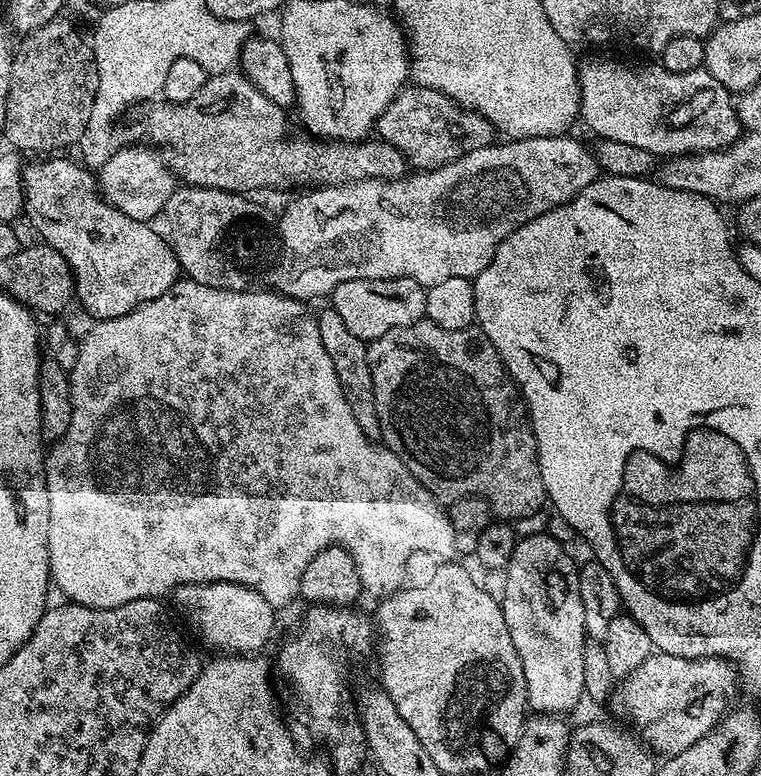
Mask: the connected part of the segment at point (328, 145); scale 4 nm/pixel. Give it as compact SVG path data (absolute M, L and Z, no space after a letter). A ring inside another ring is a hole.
M231 70L216 75L209 75L206 86L190 98L190 102L181 104L161 103L161 108L156 108L152 112L152 125L149 126L148 132L152 135L151 143L165 144L166 147L172 148L172 160L170 156L170 167L177 177L182 178L185 185L194 187L217 188L222 191L232 191L243 194L256 194L259 188L284 188L287 184L308 184L304 186L327 186L329 184L355 184L358 180L399 180L401 176L409 171L410 165L408 159L394 146L390 146L386 141L379 138L369 138L355 142L333 142L331 140L322 140L319 138L303 138L304 140L295 140L294 137L288 136L288 112L279 108L262 90L255 88L249 82L248 77L239 70Z

